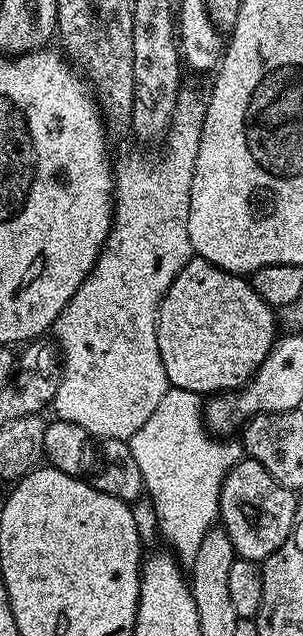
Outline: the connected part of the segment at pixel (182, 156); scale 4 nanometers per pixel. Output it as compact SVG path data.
M188 87L181 88L178 99L176 100L176 106L174 107L172 122L168 125L168 131L162 138L164 150L161 151L160 158L158 158L157 161L140 161L139 155L132 153L121 165L117 164L115 166L112 229L108 232L104 250L101 251L100 258L94 263L94 267L90 271L88 278L80 284L78 291L74 291L70 303L66 303L66 307L61 311L56 320L54 340L60 350L62 368L60 370L58 391L54 395L50 409L51 412L56 412L53 414L55 414L59 420L65 421L66 423L78 423L78 427L82 427L82 431L89 433L93 439L128 441L138 431L138 427L142 427L142 423L146 423L146 419L150 419L150 414L158 408L158 402L162 400L162 395L166 395L166 391L170 388L168 380L166 379L166 367L162 367L162 355L158 351L156 316L160 310L162 299L170 287L170 283L174 283L178 271L182 271L182 267L186 267L186 263L194 255L192 252L192 244L190 243L190 231L188 230L188 220L190 219L190 187L194 179L194 167L196 166L198 147L202 139L205 104L205 98L202 96L202 93L200 97L198 90L188 89Z

